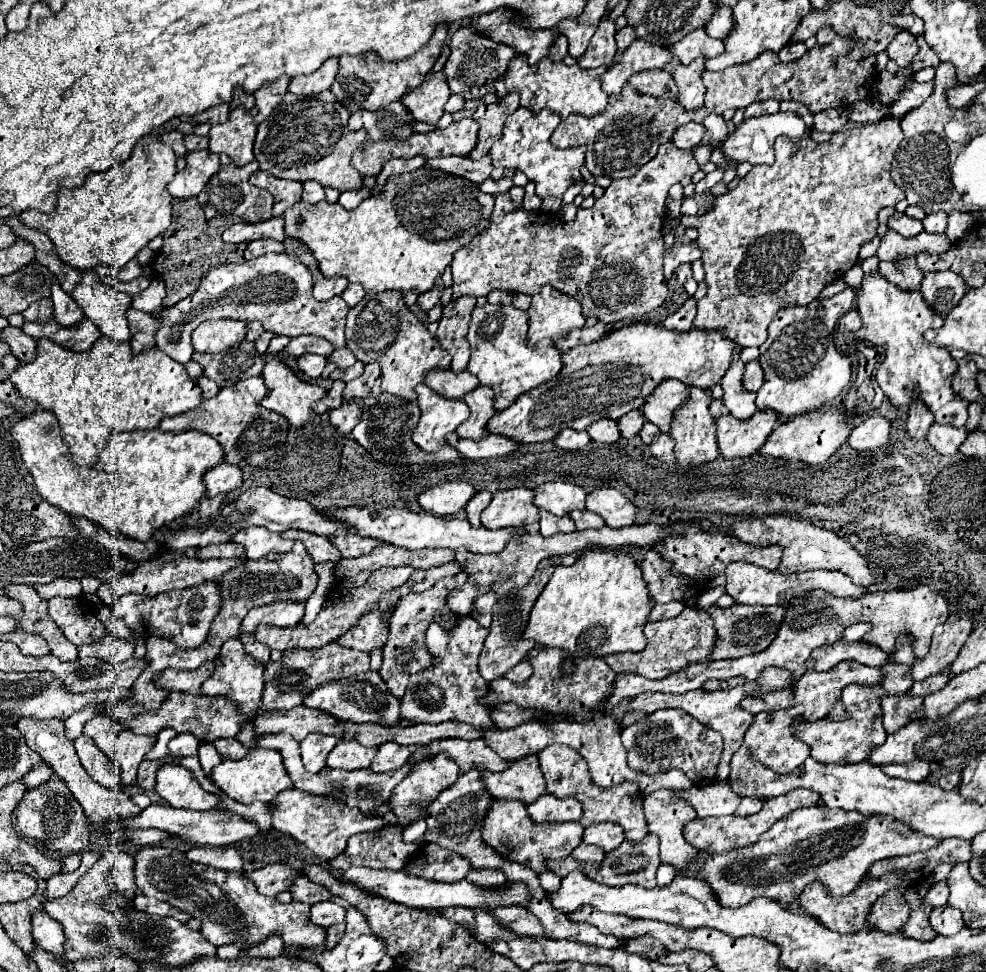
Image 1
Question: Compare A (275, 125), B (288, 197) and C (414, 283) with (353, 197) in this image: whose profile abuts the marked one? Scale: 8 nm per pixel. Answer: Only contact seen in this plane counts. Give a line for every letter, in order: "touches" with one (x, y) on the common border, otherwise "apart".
A: touches (355, 188)
B: apart
C: touches (356, 207)

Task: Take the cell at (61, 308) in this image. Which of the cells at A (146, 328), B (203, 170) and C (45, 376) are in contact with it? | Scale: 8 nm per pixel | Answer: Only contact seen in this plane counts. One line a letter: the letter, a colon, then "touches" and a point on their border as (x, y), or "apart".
A: apart
B: apart
C: apart

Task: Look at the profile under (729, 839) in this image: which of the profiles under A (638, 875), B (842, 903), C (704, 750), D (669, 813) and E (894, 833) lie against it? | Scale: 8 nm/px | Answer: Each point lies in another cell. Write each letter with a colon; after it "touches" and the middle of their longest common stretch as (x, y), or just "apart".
A: apart
B: apart
C: apart
D: touches (685, 836)
E: touches (764, 831)

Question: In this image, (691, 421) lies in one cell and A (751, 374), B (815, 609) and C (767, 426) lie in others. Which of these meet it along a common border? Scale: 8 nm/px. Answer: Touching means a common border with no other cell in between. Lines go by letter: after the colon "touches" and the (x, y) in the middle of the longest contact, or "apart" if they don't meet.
A: apart
B: apart
C: touches (716, 436)

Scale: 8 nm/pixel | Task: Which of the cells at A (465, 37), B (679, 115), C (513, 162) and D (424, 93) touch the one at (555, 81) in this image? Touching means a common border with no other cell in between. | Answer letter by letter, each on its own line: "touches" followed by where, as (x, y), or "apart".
A: touches (504, 75)
B: touches (586, 115)
C: touches (541, 110)
D: apart

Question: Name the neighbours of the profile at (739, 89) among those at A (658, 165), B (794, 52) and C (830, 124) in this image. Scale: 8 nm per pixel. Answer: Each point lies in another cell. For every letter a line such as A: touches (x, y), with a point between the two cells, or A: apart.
A: apart
B: touches (789, 62)
C: touches (830, 107)

